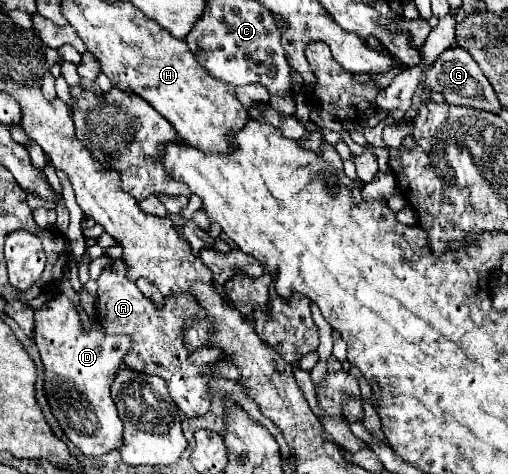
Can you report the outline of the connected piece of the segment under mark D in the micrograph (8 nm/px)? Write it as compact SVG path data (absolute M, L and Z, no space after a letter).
M57 294L35 310L33 340L45 366L45 396L63 434L87 458L97 458L119 448L123 426L117 416L115 402L111 400L109 386L131 346L129 336L111 336L97 322L93 322L91 328L85 328L79 318L77 304L69 296Z

